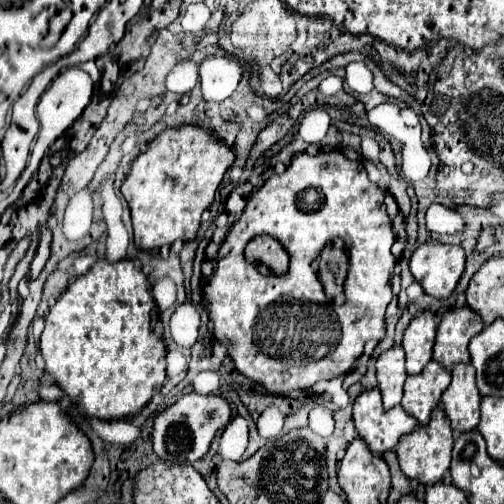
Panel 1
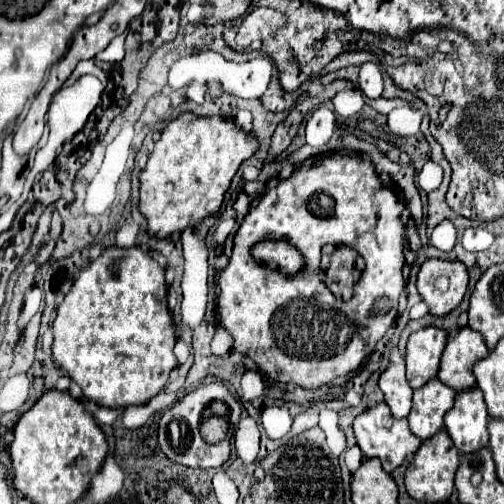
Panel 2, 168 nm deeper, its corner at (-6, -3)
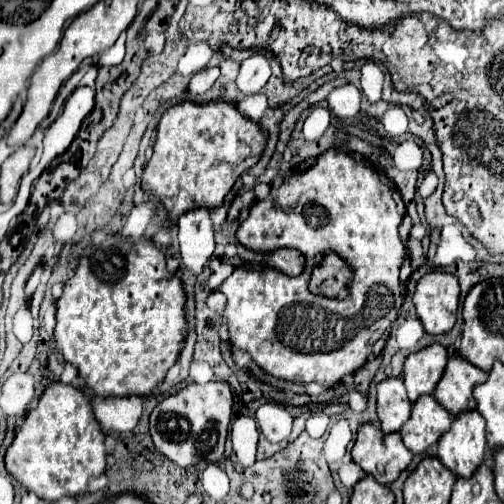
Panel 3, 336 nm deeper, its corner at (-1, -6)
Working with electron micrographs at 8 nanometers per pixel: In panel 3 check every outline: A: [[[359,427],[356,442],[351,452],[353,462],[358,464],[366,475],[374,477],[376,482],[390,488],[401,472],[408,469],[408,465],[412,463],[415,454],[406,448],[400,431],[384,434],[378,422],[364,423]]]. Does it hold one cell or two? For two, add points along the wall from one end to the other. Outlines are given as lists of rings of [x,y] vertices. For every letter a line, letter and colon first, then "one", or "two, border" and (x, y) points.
A: one

